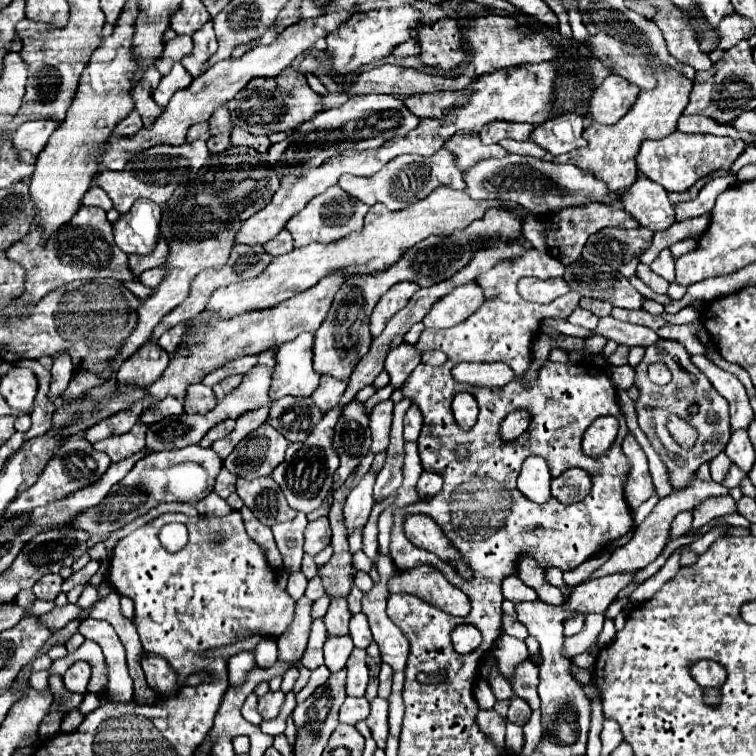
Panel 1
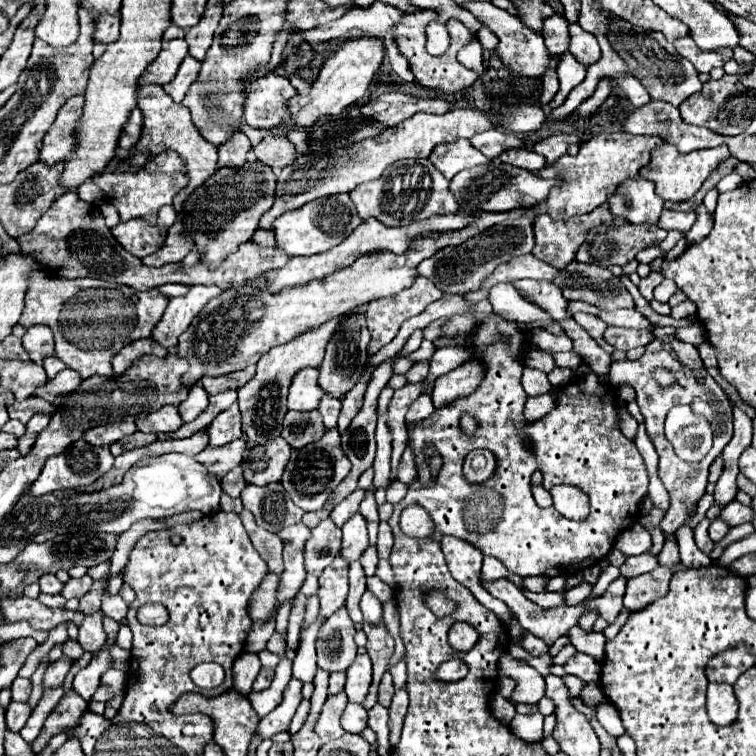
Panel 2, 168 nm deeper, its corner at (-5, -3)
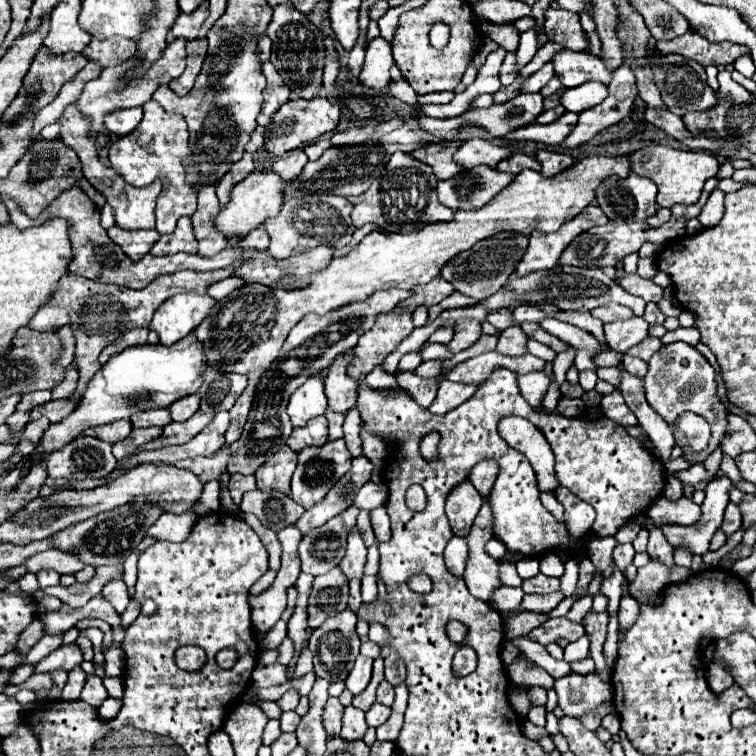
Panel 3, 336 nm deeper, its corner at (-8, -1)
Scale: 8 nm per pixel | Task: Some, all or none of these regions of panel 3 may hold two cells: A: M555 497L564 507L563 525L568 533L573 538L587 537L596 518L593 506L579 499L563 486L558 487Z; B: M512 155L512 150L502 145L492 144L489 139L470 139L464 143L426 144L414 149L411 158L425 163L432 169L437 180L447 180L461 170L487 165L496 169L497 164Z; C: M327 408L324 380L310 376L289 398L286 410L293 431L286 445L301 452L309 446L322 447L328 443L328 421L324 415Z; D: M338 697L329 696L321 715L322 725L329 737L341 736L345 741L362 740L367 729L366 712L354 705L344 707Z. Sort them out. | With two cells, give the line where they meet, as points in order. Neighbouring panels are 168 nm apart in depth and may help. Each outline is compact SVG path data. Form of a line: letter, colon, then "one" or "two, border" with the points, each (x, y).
A: one
B: two, border (458, 145), (452, 155), (452, 159), (462, 169)
C: two, border (323, 414), (313, 416), (303, 426), (293, 428)
D: two, border (344, 707), (341, 713), (340, 735)

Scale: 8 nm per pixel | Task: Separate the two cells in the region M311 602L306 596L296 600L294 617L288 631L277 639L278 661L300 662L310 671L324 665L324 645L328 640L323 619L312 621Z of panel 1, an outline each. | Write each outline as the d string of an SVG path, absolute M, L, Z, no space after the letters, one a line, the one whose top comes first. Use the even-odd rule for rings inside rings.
M306 596L296 600L294 617L288 631L277 639L278 661L295 664L300 662L301 657L307 649L310 628L312 625L311 608L314 602L311 602Z
M323 619L312 621L307 649L301 657L301 664L310 671L324 665L324 645L328 640L327 630Z

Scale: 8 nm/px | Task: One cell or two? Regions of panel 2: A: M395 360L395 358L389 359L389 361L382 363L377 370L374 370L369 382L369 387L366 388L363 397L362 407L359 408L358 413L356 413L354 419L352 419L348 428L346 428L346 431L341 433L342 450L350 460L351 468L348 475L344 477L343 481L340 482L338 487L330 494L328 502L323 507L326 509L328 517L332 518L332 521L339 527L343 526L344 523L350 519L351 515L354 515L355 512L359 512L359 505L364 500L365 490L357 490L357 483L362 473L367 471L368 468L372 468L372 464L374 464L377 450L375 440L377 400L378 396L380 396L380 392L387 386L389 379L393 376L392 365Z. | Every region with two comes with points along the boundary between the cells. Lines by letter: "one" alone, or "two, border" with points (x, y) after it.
A: two, border (356, 490), (354, 489), (348, 494), (329, 513)

